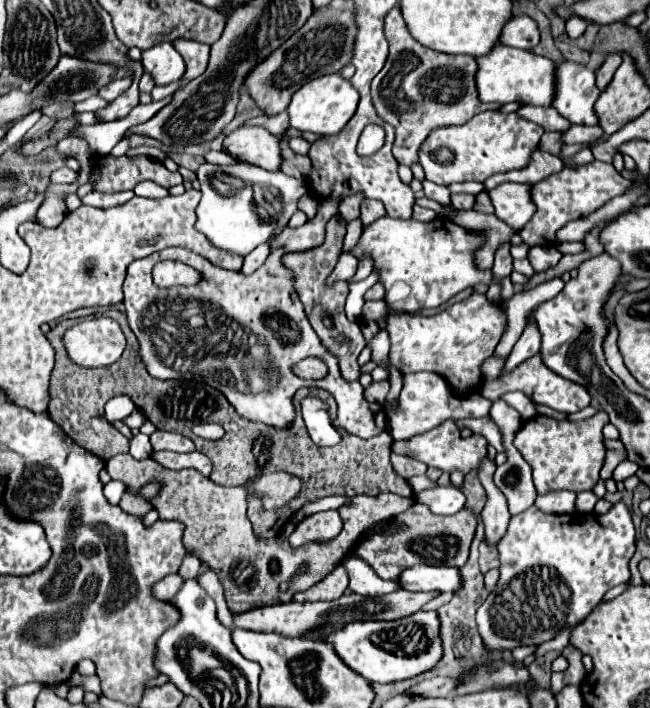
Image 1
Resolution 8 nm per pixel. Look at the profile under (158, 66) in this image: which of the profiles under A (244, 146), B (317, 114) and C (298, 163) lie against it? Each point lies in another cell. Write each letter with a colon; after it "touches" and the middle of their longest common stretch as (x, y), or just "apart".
A: apart
B: apart
C: apart

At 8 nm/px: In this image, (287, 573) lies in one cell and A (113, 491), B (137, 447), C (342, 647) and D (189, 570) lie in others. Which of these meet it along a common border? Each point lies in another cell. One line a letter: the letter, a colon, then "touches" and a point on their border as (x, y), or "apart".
A: touches (120, 481)
B: touches (136, 458)
C: apart
D: touches (196, 557)

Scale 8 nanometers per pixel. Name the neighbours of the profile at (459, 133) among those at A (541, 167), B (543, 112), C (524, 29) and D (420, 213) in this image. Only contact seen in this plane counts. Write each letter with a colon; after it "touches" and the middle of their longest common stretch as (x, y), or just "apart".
A: touches (514, 170)
B: touches (530, 120)
C: apart
D: apart

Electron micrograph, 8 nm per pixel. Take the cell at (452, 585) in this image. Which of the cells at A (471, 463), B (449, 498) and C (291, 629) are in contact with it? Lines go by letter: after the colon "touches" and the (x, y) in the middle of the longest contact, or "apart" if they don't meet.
A: apart
B: apart
C: touches (420, 591)

